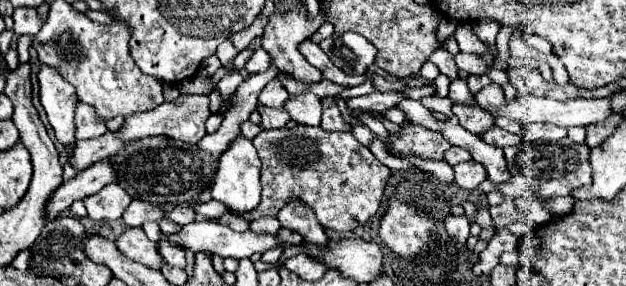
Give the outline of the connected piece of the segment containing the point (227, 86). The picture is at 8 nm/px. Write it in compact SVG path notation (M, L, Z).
M230 72L230 74L226 74L220 82L218 82L218 90L220 90L220 94L222 94L222 108L220 108L220 112L224 112L226 110L226 96L230 94L230 92L236 92L236 88L242 84L242 76L240 76L240 72Z

